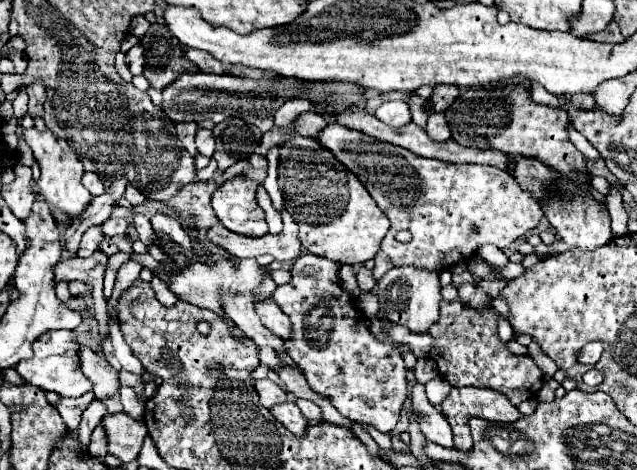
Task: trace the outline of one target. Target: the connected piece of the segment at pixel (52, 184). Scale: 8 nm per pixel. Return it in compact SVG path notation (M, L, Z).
M36 128L26 130L24 140L32 148L32 152L36 156L36 162L38 162L38 166L42 170L42 174L38 178L38 186L40 186L42 196L46 198L46 202L50 206L62 208L68 216L78 216L82 210L86 210L92 196L80 182L82 162L76 156L76 152L70 148L70 144L66 144L66 140L62 140L62 138L56 138L52 132L38 132Z

